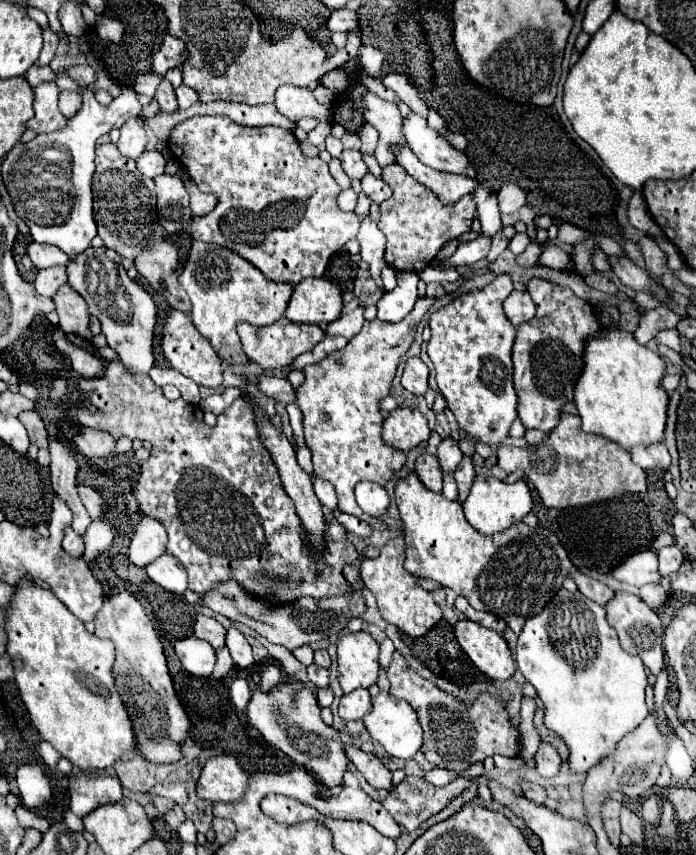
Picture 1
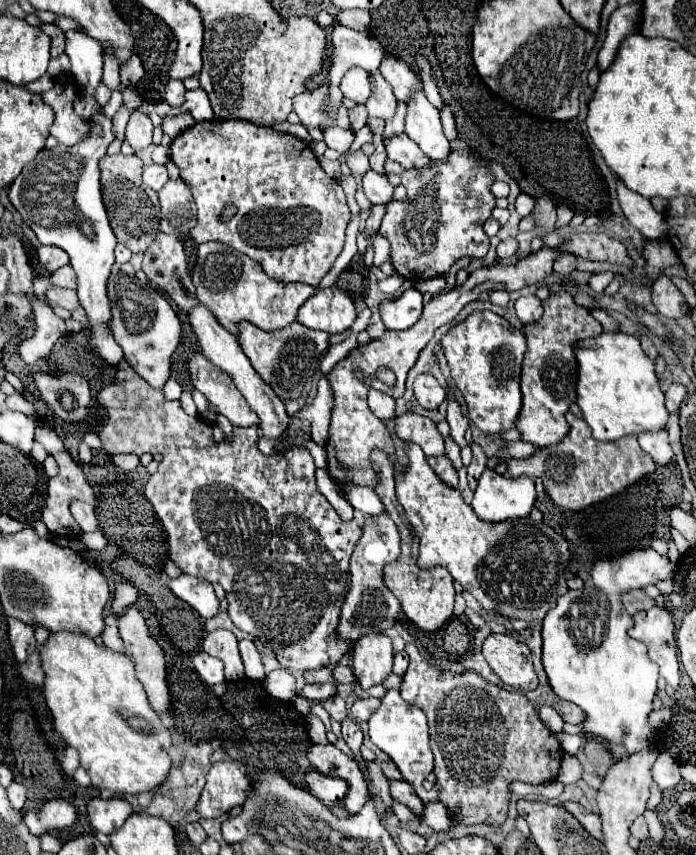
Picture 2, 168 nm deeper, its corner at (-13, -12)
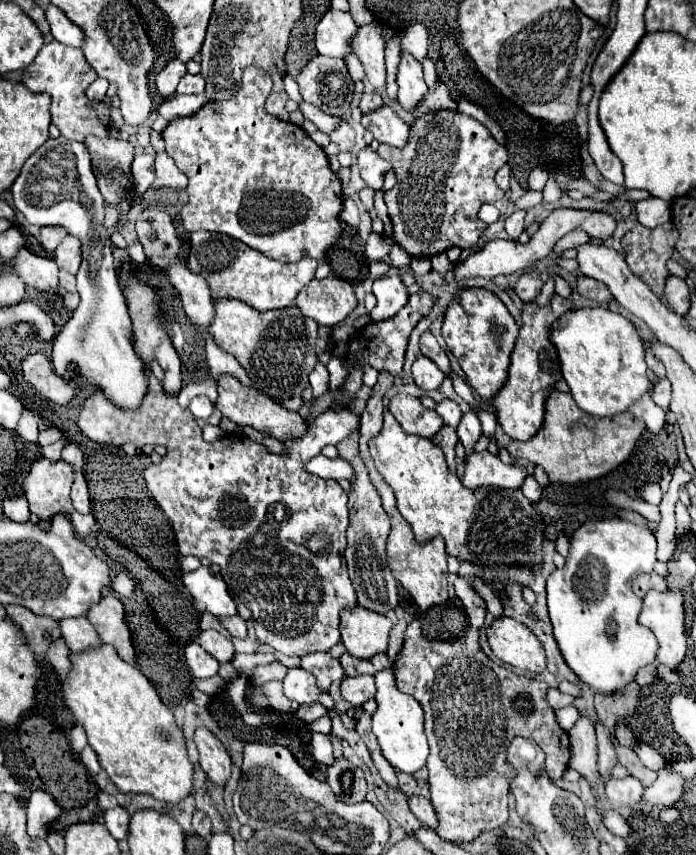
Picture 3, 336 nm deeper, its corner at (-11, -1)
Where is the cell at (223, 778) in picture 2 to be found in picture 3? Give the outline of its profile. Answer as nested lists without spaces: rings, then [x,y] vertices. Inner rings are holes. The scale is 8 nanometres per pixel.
[[[200,730],[194,740],[196,740],[198,752],[200,752],[202,770],[206,772],[206,776],[210,778],[210,782],[214,786],[226,788],[226,784],[230,780],[230,772],[232,772],[232,758],[230,758],[228,750],[208,730]]]

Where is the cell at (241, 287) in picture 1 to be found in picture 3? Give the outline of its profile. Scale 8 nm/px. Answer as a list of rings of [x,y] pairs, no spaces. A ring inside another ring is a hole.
[[[194,232],[192,248],[188,256],[188,268],[194,274],[200,274],[206,278],[214,300],[236,298],[260,312],[292,306],[298,292],[310,280],[314,280],[316,266],[318,262],[314,258],[302,258],[296,264],[282,264],[266,258],[262,252],[252,250],[246,244],[226,234],[212,234],[212,232]]]

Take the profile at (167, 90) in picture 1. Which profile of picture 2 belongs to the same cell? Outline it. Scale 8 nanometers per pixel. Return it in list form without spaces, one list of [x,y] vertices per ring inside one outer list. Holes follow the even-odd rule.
[[[170,79],[170,81],[166,83],[166,87],[164,87],[164,99],[166,99],[168,105],[172,105],[172,107],[182,105],[182,101],[184,101],[184,93],[186,93],[184,83],[178,81],[178,79]]]

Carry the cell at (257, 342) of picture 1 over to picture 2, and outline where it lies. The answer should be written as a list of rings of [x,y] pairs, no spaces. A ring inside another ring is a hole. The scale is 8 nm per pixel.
[[[240,321],[238,329],[240,329],[238,343],[240,343],[242,351],[250,359],[256,373],[272,387],[272,391],[282,401],[300,399],[306,381],[318,371],[320,361],[322,361],[326,349],[330,347],[326,333],[308,329],[308,327],[300,325],[298,321],[290,323],[284,329],[276,329],[276,331],[262,331],[260,327],[256,327],[248,321]]]

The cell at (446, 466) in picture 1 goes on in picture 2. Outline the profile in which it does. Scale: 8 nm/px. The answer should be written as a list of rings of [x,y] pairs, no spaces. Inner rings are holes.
[[[448,385],[448,413],[446,413],[446,419],[448,419],[448,423],[450,423],[450,437],[460,445],[460,447],[466,447],[468,445],[468,441],[464,439],[464,433],[466,433],[466,429],[468,429],[468,419],[462,415],[462,411],[460,411],[460,403],[456,401],[456,397],[454,397],[454,387],[452,385]]]

